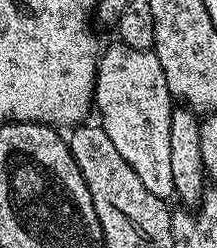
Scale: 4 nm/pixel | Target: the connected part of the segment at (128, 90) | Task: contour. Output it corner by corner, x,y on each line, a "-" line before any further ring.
113,42
109,49
100,53
97,61
97,86
95,89
95,112
101,115
99,126
111,138
115,150
123,154
123,162
139,174
139,182
163,201
173,196
171,182
171,114
175,107
175,97
169,93
163,66
159,66
157,53
150,50
135,50
120,42

